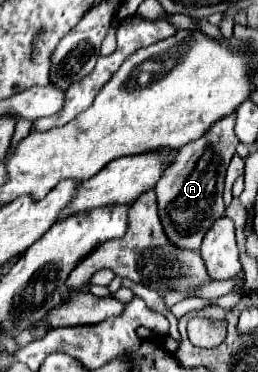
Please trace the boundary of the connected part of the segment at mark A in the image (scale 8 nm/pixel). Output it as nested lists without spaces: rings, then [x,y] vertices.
[[[229,114],[229,118],[221,118],[221,122],[215,122],[209,128],[209,134],[203,134],[197,142],[189,142],[187,146],[183,146],[175,162],[165,170],[155,186],[157,208],[161,214],[165,236],[177,248],[199,250],[205,232],[219,216],[225,214],[223,178],[237,146],[233,126],[235,114]]]

